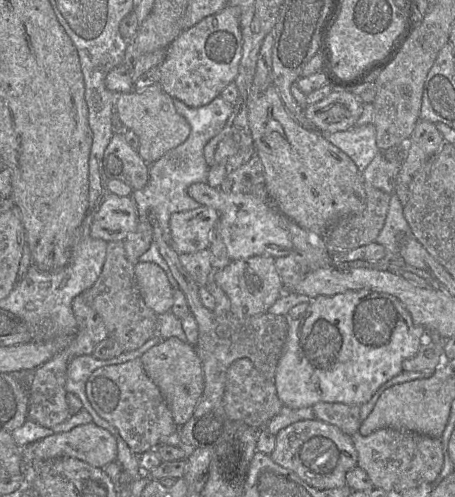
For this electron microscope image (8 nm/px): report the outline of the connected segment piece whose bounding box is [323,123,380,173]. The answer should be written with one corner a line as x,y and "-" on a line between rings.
372,123
323,135
352,159
361,173
380,152
376,145
376,128

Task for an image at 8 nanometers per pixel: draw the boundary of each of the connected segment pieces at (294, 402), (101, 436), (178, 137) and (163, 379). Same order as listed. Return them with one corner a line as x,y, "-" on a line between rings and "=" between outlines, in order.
361,289
347,291
333,296
317,296
315,299
311,299
308,309
301,317
297,319
288,318
287,337
279,357
274,378
277,395
283,405
293,409
312,407
318,402
337,402
361,406
369,401
373,394
385,382
403,372
403,361
411,358
417,353
425,338
427,338
427,331
425,328
415,324
412,320
411,314
403,306
401,301
390,294
370,289
=
93,422
79,425
70,431
55,433
39,441
21,447
25,465
56,457
74,457
94,467
103,468
114,462
117,457
117,441
106,429
=
158,83
138,92
119,94
115,101
114,112
119,123
139,137
140,145
137,151
147,164
153,164
184,143
191,132
187,120
176,111
173,98
=
176,337
161,340
140,358
148,377
158,386
178,427
183,426
193,415
204,391
204,375
201,361
195,348

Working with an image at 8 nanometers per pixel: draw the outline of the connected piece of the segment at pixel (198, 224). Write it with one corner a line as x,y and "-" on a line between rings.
205,205
173,213
170,217
172,248
179,255
208,249
211,233
218,221
218,212

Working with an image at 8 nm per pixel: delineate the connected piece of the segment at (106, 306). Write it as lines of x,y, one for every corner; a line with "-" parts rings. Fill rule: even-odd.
124,241
107,244
106,258
95,284
85,292
87,302
103,320
108,335
113,337
124,352
140,348
158,334
158,315
146,306
135,279
135,265
128,261

